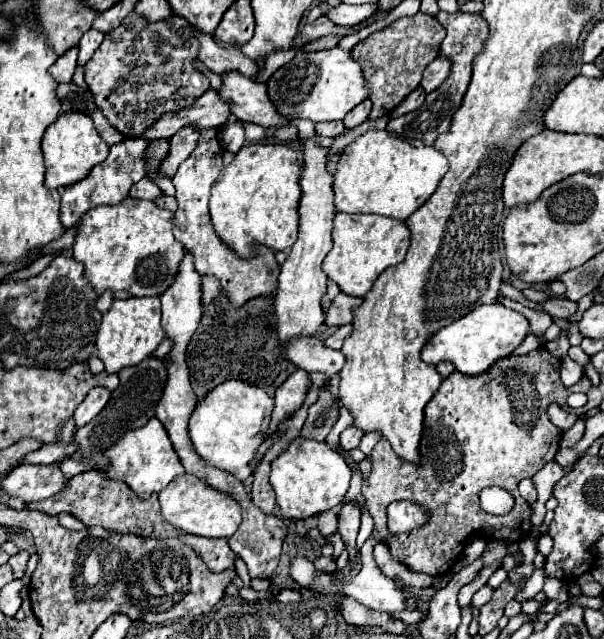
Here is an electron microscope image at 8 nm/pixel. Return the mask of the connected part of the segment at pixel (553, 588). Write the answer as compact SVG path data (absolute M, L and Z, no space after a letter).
M546 575L546 579L544 579L544 595L548 597L548 599L556 599L556 601L566 601L568 599L568 587L564 587L564 583L560 581L560 579L552 579L552 577L548 577Z

